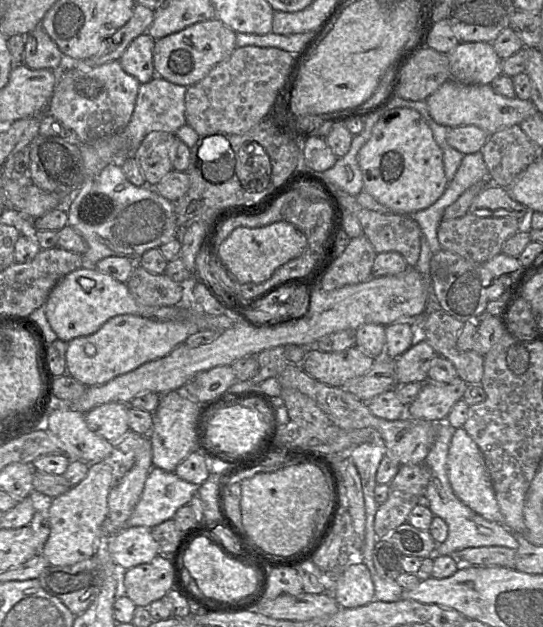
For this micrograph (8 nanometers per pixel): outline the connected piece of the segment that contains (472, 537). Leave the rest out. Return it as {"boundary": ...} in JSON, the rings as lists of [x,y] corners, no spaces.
{"boundary":[[[435,477],[434,482],[437,496],[435,498],[435,495],[432,495],[429,508],[434,516],[444,519],[448,526],[448,536],[444,542],[437,544],[435,554],[454,555],[461,549],[480,546],[505,546],[515,550],[518,549],[520,544],[515,534],[507,529],[503,523],[489,521],[465,505],[455,495],[449,477],[443,487],[440,480]]]}

